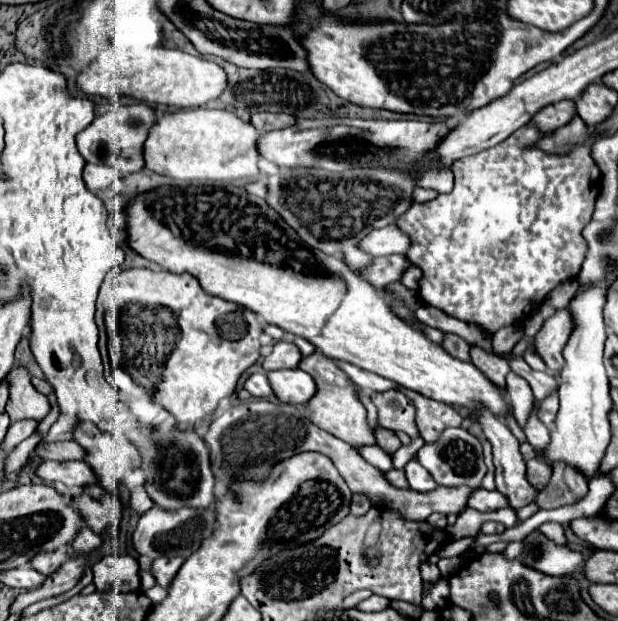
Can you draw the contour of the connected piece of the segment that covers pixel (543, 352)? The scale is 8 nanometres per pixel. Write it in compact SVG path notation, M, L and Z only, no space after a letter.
M566 308L558 310L554 316L550 316L544 322L544 326L530 342L534 352L550 368L552 376L556 376L562 368L562 344L566 344L566 336L570 336L570 328L572 324L570 324L568 310Z

